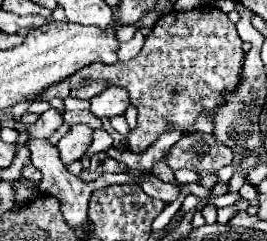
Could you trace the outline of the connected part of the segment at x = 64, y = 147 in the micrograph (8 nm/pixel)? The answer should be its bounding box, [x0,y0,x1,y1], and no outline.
[57,125,93,163]

